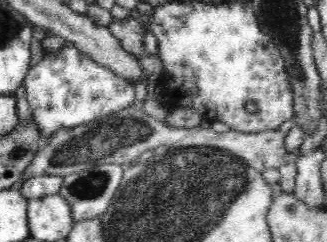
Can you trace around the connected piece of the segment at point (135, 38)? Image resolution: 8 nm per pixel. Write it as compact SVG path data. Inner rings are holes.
M140 16L137 20L132 17L124 20L113 20L107 27L111 34L120 40L122 47L127 52L145 56L143 49L143 33L149 29L149 20L151 16Z

